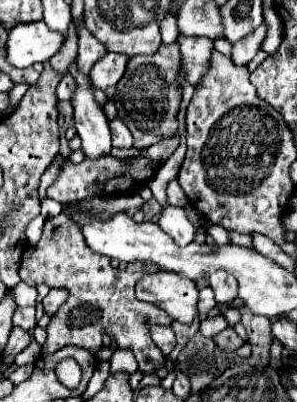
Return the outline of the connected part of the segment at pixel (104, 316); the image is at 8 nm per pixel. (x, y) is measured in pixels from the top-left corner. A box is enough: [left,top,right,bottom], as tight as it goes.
[19,213,173,373]

